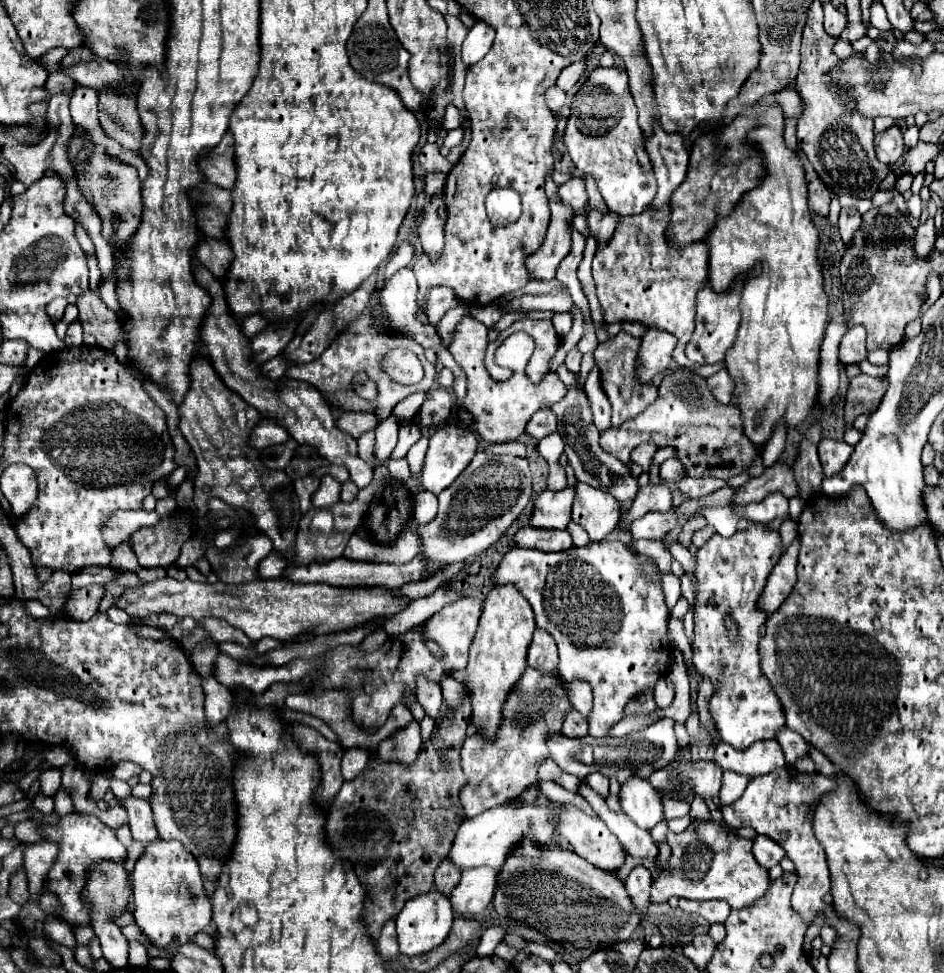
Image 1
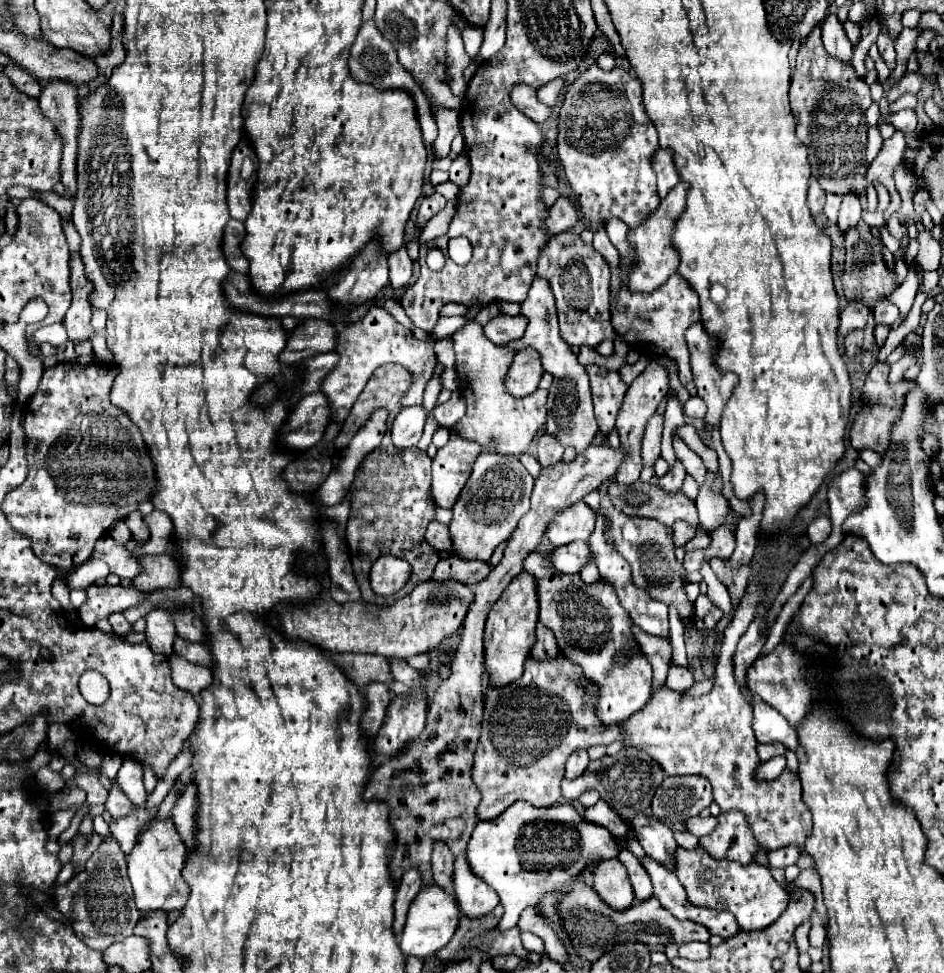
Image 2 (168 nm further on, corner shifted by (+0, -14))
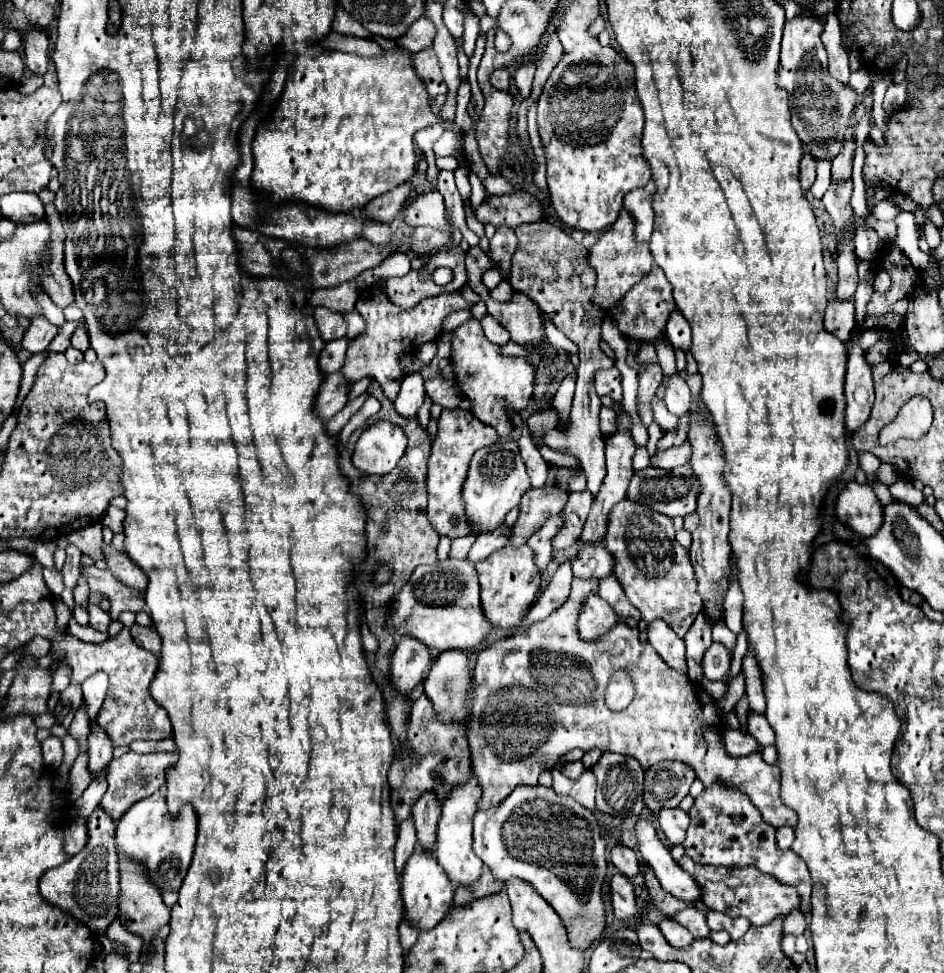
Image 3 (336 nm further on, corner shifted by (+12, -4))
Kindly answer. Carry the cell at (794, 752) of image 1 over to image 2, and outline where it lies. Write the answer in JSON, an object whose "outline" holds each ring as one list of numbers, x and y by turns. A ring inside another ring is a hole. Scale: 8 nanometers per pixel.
{"outline":[[758,743,756,753,758,753,760,761,768,761,768,759,772,759,776,755,784,755,786,747,782,743]]}

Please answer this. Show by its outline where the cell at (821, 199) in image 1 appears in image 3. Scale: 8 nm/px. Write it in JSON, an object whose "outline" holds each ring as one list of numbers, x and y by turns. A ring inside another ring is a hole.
{"outline":[[804,155,802,163,800,163,800,185,802,185,802,189,810,191,814,179,816,179,816,161,812,159,812,155]]}

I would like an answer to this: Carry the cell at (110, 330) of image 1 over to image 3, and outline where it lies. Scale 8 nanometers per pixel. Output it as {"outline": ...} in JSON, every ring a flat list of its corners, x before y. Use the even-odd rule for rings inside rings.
{"outline":[[50,203,46,205,46,219,52,227,52,249,50,249,50,257,52,257,52,263,50,267,44,271,42,275,42,285,44,285,44,291,50,295,50,299,60,307,68,307,74,303,74,285,64,269,64,239,66,239,66,233,64,233,64,227,62,227,62,219,60,219,60,213,56,211,56,207]]}

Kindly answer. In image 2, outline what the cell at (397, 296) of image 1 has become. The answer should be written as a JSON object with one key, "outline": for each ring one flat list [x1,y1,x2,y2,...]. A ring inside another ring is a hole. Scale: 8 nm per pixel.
{"outline":[[398,249,388,257,392,289,404,289,412,277,412,261,406,249]]}

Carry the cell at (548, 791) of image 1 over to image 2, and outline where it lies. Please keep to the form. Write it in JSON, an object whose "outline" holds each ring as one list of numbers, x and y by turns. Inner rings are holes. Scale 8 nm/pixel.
{"outline":[[622,849,620,855,618,855,618,859,628,869,628,875,630,875,636,899,638,901,646,901,648,897,652,897,652,883,650,883,650,877,648,877,646,869,642,867,642,863,628,849]]}

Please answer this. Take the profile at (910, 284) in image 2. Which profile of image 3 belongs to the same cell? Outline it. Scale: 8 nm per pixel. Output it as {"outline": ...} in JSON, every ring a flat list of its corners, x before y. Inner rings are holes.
{"outline":[[880,328,868,330,864,332,860,337,859,339,860,346,864,349,864,351,867,351,871,346,873,346,877,341,880,340,880,336,881,336]]}

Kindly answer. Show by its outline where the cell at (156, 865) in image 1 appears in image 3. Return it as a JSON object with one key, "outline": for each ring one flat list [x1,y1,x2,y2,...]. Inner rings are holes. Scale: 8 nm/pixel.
{"outline":[[158,791,146,799,140,799,138,803,134,803,118,821,116,827,116,849,118,855,122,859,134,859,138,861,142,867,146,867,146,873,150,877,150,881,160,889,160,891,178,891,184,875,188,871,188,865,192,861,192,851,194,851,194,843,196,843,196,813,190,805,184,805,178,819,172,819,168,809,166,809,166,797]]}

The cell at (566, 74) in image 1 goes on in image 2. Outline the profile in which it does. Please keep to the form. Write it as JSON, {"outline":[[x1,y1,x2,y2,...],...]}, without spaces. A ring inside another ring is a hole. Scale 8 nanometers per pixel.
{"outline":[[554,79,554,81,550,81,550,83,546,83,544,87,538,89,538,93,536,93,538,101,548,105,548,107,552,107,558,101,558,95,560,95,562,89,564,89,564,81,562,79]]}

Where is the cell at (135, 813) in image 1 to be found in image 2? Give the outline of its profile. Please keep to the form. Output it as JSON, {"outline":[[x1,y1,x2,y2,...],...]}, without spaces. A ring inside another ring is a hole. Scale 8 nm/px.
{"outline":[[112,783,110,791,108,791,108,799,106,799,106,809,112,817,118,817,118,815,126,815,126,811,130,811,130,807,134,807,134,803,124,795,124,791]]}

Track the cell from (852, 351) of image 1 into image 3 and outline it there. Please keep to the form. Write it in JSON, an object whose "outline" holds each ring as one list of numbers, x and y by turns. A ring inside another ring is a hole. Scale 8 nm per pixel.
{"outline":[[830,299,828,301,828,307,826,307,826,317,824,317,824,325,826,329,836,335,838,339,846,341,856,325,856,319,854,319,854,299,842,303,838,299]]}

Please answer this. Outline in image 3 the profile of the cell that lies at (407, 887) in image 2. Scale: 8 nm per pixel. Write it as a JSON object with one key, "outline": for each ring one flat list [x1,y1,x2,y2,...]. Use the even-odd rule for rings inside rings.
{"outline":[[408,819,400,825,398,841,396,841,396,873,398,873,398,877,400,877,400,873,404,873,406,861,414,853,414,849,416,849,416,829,414,829,414,821]]}

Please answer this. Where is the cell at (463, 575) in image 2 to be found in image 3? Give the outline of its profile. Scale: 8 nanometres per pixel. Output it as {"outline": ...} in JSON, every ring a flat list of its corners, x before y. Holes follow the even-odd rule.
{"outline":[[498,527,496,531,490,531,490,533,480,533,476,543,472,545,470,553,468,553,468,561,470,563,478,563,478,561,484,561,486,557,490,557,494,551,502,549,506,545,506,539,510,535,510,529,506,527]]}

